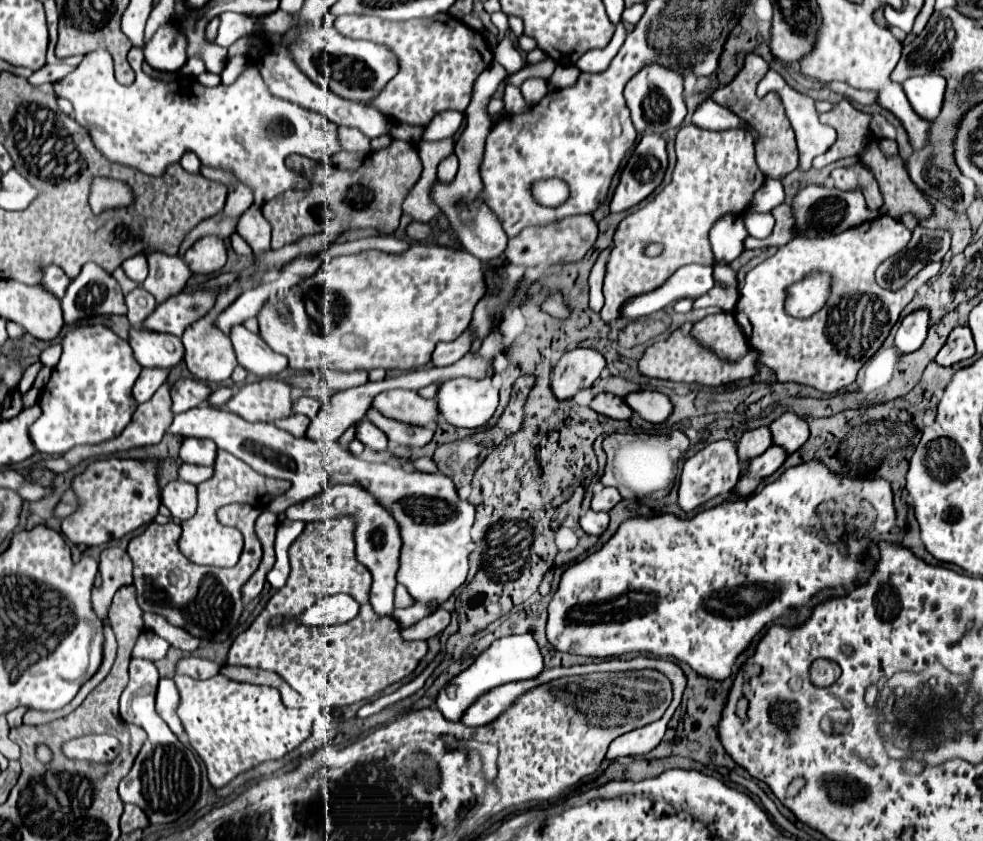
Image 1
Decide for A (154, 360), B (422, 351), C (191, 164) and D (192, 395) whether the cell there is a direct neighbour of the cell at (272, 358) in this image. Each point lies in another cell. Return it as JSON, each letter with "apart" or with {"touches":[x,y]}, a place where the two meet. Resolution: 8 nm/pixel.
{"A":"apart","B":{"touches":[274,350]},"C":"apart","D":"apart"}

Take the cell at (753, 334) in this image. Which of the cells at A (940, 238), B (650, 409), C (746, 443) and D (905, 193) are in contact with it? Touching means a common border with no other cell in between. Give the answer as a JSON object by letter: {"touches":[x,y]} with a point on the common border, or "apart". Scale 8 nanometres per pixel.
{"A":{"touches":[885,260]},"B":"apart","C":"apart","D":{"touches":[890,216]}}

